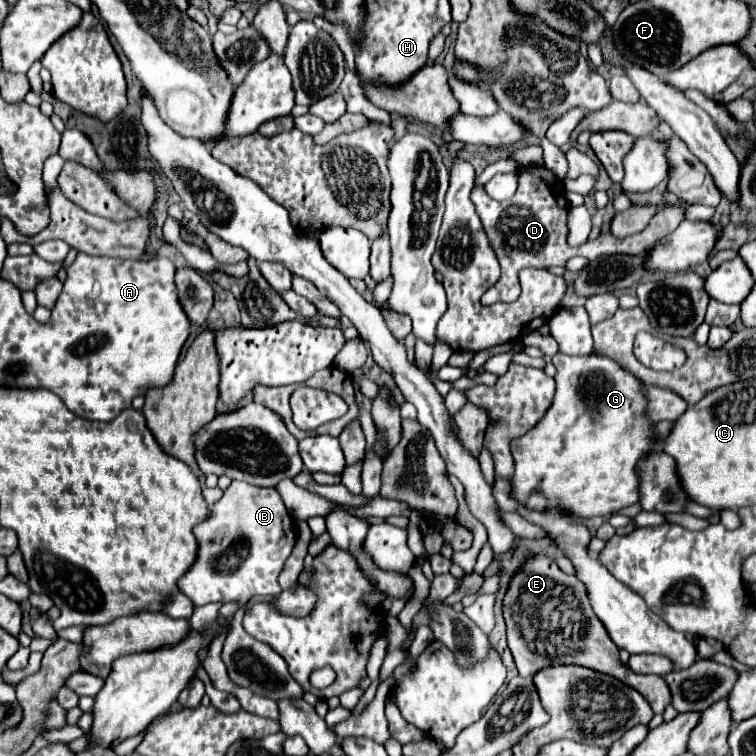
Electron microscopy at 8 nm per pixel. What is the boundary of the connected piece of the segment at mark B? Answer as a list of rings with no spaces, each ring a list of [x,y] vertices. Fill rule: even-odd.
[[[232,481],[230,487],[222,491],[222,497],[212,505],[210,515],[198,523],[192,533],[198,541],[198,553],[192,567],[178,579],[178,591],[190,597],[196,607],[206,603],[238,603],[238,607],[244,607],[252,597],[276,595],[282,591],[278,575],[294,549],[296,531],[294,519],[274,487],[256,487],[246,481]]]

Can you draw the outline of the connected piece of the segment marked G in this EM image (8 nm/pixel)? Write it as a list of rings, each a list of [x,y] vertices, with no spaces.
[[[556,353],[552,363],[558,371],[554,403],[536,429],[512,443],[516,461],[514,497],[536,511],[566,507],[578,519],[604,517],[638,503],[640,479],[636,465],[662,443],[656,435],[656,423],[646,415],[644,385],[616,361],[596,353],[582,357]]]

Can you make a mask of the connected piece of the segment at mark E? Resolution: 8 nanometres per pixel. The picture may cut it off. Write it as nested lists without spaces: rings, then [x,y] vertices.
[[[536,553],[524,559],[522,567],[508,583],[502,607],[508,647],[522,677],[532,677],[532,673],[536,673],[536,669],[544,669],[544,665],[584,665],[612,675],[640,691],[658,715],[662,715],[666,705],[670,705],[672,695],[668,693],[664,677],[634,673],[620,661],[616,645],[608,637],[604,625],[596,621],[592,607],[588,605],[584,585],[580,585],[574,575],[562,573],[550,557]]]

